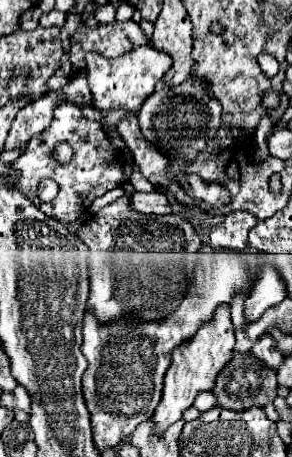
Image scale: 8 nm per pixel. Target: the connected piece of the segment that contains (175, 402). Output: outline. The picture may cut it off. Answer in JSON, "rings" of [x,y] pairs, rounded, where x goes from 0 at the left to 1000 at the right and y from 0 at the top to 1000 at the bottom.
{"rings":[[[757,665],[736,674],[729,696],[702,705],[654,744],[627,748],[620,757],[592,761],[586,770],[586,801],[565,814],[565,845],[551,880],[524,906],[524,923],[538,932],[538,945],[565,945],[592,923],[606,923],[634,893],[647,893],[682,858],[702,858],[729,849],[729,832],[743,827],[743,814],[757,814],[764,796],[784,792],[784,779],[805,757],[805,731],[798,709],[784,696],[784,670]]]}

